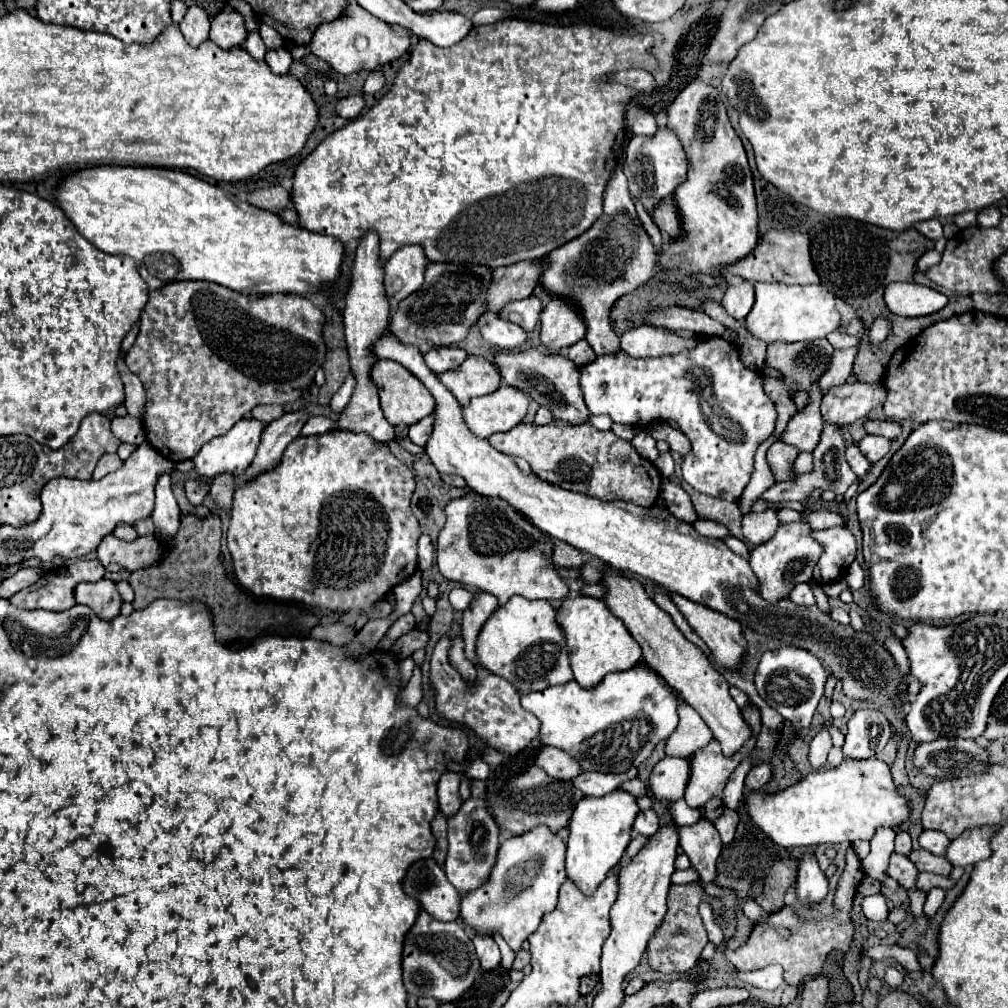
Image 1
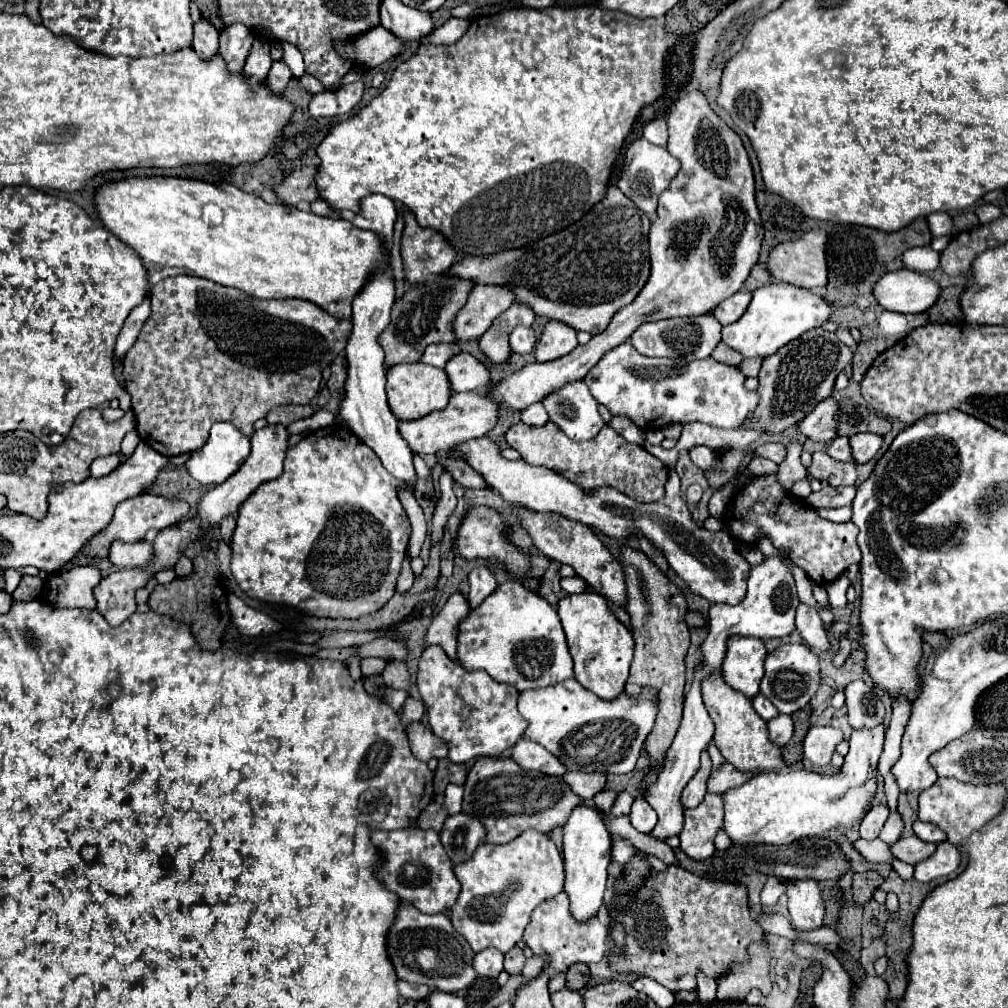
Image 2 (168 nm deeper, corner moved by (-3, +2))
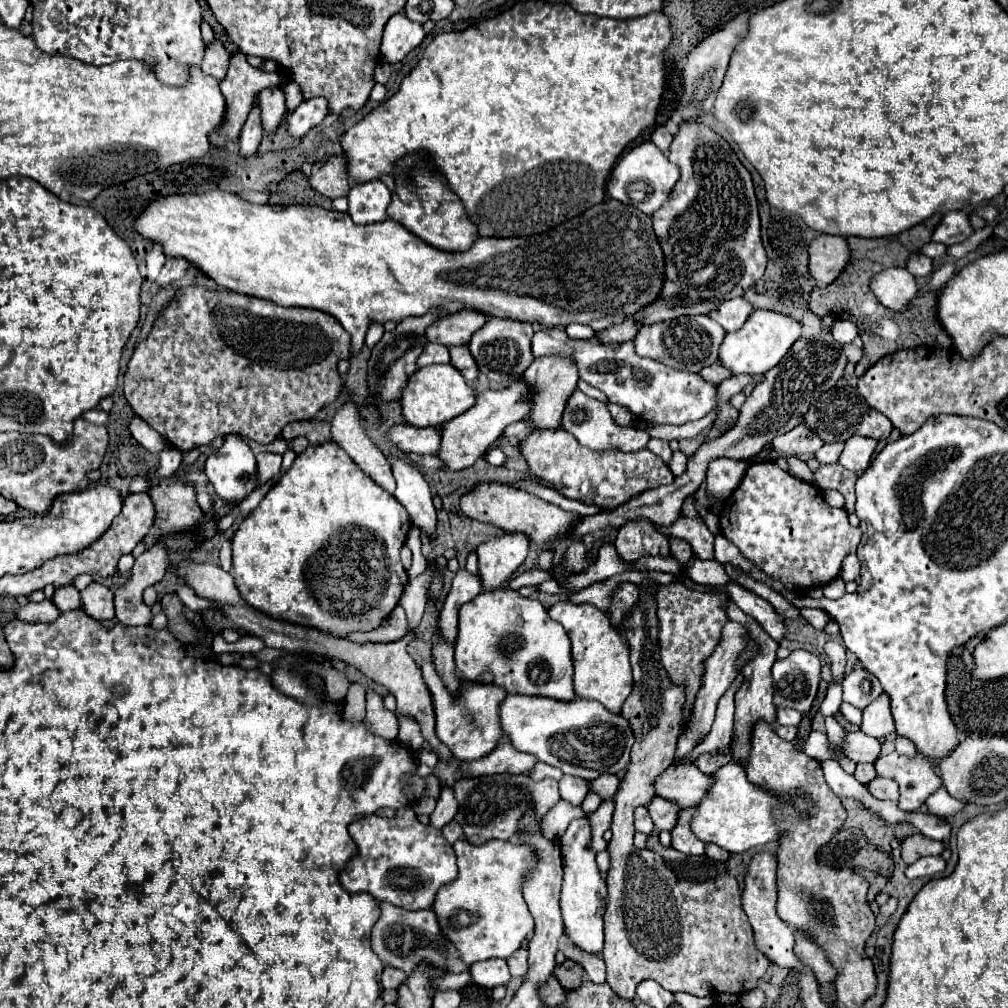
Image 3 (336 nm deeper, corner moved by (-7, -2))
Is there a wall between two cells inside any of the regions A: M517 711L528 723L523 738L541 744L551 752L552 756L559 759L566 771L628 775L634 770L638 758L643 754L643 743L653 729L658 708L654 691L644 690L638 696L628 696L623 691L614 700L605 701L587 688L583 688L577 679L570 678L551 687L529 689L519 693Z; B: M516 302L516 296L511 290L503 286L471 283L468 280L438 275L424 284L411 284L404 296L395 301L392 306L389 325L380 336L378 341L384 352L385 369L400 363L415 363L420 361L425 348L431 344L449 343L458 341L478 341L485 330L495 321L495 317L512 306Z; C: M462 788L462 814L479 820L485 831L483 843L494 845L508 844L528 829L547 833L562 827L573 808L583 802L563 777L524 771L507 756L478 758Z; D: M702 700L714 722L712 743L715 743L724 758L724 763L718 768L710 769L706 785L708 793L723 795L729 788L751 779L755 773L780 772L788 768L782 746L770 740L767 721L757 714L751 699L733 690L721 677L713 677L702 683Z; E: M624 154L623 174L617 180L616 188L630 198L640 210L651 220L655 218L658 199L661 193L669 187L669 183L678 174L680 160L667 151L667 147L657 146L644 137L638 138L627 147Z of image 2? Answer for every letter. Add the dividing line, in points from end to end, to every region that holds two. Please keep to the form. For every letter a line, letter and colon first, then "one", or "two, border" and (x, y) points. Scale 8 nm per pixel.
A: one
B: two, border (473, 284), (465, 303), (455, 313), (450, 323), (451, 333), (456, 340)
C: one
D: two, border (724, 761), (732, 763), (741, 771), (754, 773)
E: one

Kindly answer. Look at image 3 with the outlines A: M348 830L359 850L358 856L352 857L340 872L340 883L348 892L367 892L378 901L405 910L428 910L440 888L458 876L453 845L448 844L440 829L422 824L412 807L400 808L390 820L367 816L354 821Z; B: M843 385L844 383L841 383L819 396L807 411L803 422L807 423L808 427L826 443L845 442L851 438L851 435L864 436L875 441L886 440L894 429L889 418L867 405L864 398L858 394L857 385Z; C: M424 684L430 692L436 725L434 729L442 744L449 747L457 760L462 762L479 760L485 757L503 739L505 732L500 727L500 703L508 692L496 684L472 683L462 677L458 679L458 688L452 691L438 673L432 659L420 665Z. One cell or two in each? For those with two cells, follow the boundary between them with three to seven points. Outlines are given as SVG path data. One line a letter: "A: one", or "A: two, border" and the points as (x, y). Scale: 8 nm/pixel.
A: one
B: one
C: one

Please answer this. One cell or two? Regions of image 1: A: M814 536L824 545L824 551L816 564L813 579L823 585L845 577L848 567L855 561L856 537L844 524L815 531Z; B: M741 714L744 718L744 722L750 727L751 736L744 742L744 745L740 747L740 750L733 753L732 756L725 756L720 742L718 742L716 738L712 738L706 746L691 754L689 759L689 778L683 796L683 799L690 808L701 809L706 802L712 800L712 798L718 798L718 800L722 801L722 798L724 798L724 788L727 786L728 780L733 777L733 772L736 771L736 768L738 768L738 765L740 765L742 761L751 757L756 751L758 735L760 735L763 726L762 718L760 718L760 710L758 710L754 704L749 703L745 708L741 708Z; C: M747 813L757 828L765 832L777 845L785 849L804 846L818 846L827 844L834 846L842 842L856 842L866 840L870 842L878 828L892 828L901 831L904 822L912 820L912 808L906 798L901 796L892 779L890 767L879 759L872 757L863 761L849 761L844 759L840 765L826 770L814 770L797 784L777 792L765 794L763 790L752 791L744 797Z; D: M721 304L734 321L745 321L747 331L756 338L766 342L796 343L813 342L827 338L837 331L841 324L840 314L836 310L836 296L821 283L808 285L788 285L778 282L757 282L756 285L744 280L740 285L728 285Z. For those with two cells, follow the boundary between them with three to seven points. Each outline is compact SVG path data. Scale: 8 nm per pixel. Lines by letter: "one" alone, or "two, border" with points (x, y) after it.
A: one
B: one
C: one
D: two, border (755, 285), (754, 301), (745, 320)

